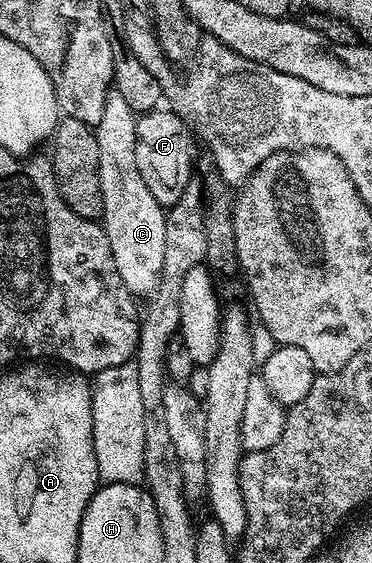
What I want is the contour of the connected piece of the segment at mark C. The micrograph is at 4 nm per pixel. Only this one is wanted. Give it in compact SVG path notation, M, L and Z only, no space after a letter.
M111 89L105 100L105 112L93 129L100 161L101 196L104 197L101 225L109 240L117 272L121 272L123 286L136 299L142 300L158 288L164 263L166 213L165 208L153 200L149 184L141 180L141 172L137 172L136 117L121 92Z

